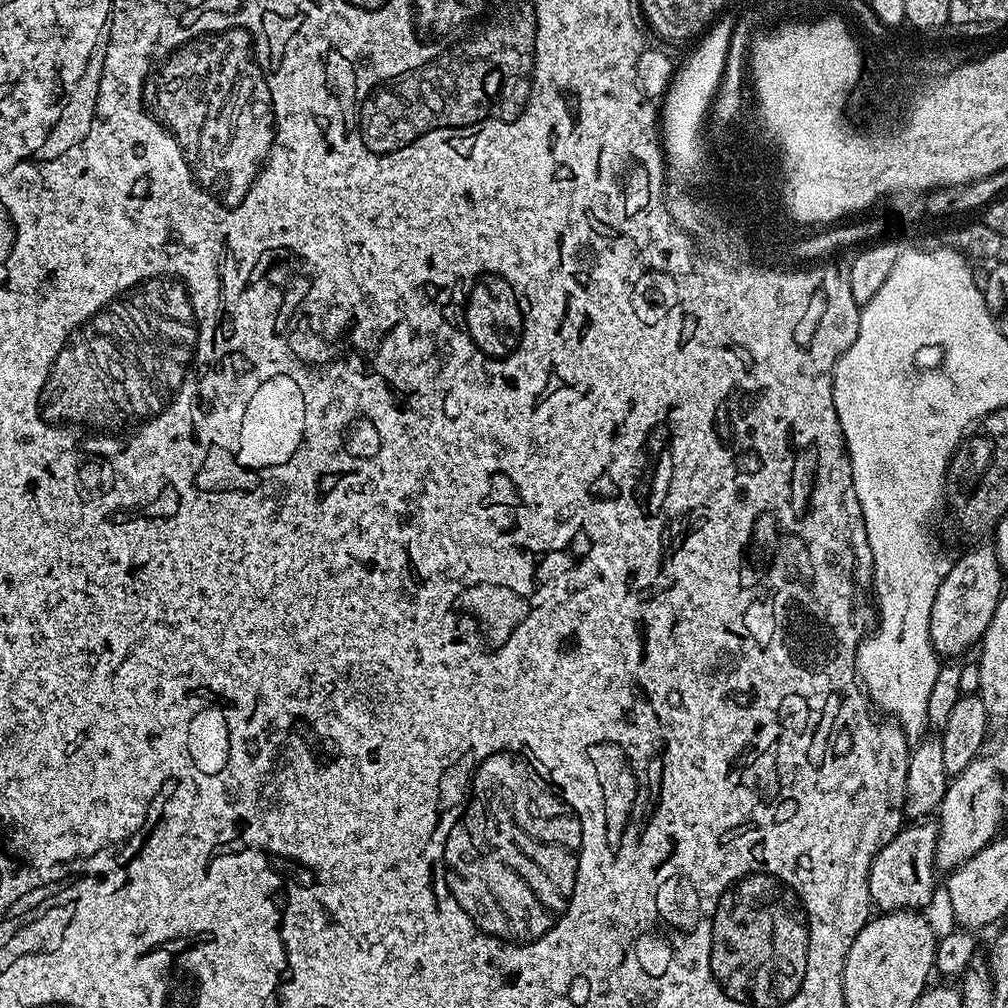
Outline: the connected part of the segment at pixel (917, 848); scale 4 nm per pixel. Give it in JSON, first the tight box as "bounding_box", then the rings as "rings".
{"bounding_box":[868,822,938,913],"rings":[[[912,822],[901,827],[899,834],[882,845],[872,860],[868,875],[868,895],[871,903],[880,907],[877,909],[881,913],[924,910],[928,903],[933,903],[934,897],[924,884],[924,850],[936,846],[938,828],[935,823],[928,823],[932,822]]]}

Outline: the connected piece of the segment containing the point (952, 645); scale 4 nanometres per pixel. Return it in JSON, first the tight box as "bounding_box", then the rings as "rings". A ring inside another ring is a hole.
{"bounding_box":[930,543,1005,658],"rings":[[[991,543],[980,544],[953,559],[952,569],[942,578],[938,594],[934,594],[934,610],[930,610],[930,642],[937,657],[960,658],[956,656],[967,648],[975,649],[984,639],[986,626],[990,626],[990,618],[994,618],[994,610],[1005,591],[1003,575]]]}

